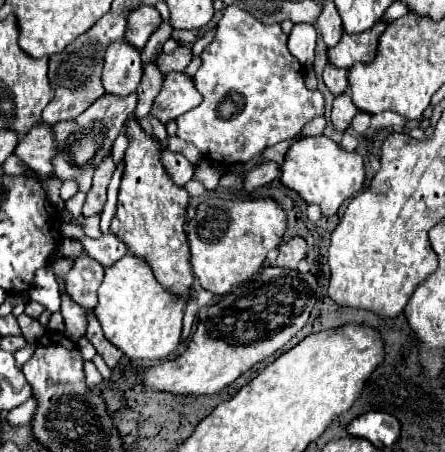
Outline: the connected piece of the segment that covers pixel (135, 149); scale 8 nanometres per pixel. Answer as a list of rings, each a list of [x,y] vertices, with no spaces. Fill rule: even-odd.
[[[131,118],[127,120],[125,128],[129,134],[129,148],[125,152],[125,174],[121,180],[117,214],[111,222],[111,230],[127,244],[131,254],[147,262],[163,288],[175,292],[179,298],[189,298],[193,276],[189,242],[183,232],[183,224],[191,196],[185,188],[177,188],[161,166],[161,144],[145,134],[143,128]]]

